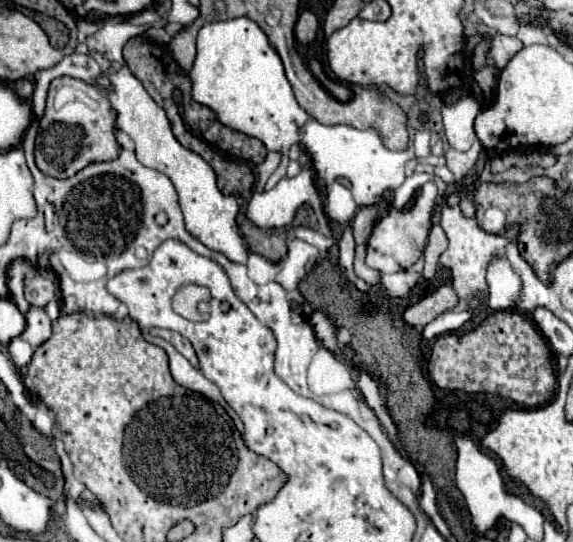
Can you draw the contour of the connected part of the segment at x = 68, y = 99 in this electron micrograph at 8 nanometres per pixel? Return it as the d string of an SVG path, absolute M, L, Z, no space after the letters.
M56 78L50 84L46 114L40 120L36 136L36 166L52 178L70 178L92 162L116 160L120 144L116 142L116 110L106 94L96 86L76 78Z

